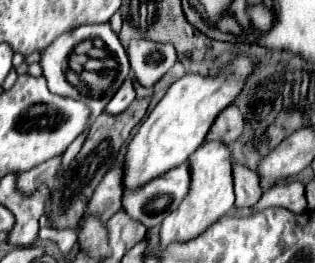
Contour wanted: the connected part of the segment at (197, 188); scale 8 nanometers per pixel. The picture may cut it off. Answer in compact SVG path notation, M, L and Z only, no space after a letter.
M220 140L204 142L188 160L190 166L190 190L176 210L172 210L162 222L160 246L174 240L186 242L194 236L200 236L210 224L222 218L234 206L234 188L232 188L232 158L228 144Z

